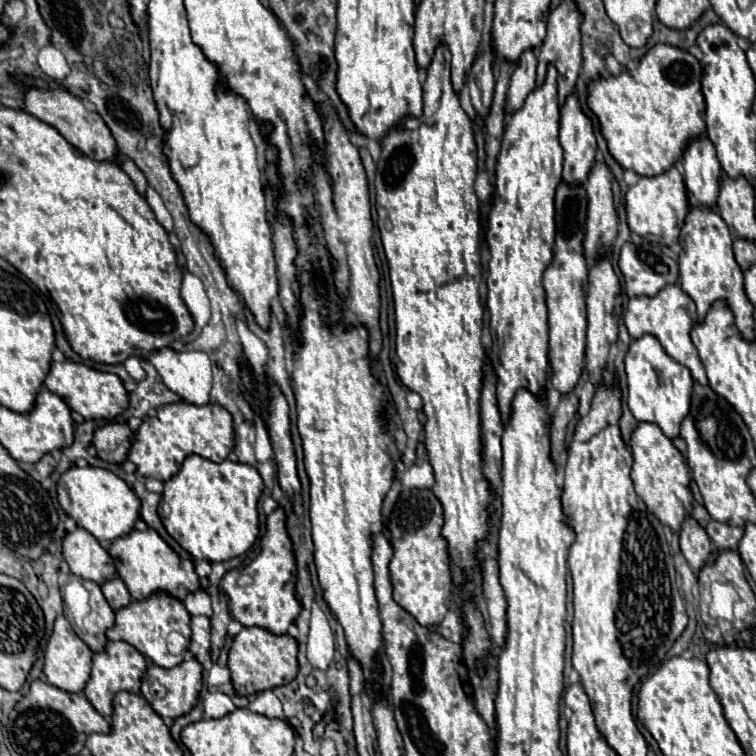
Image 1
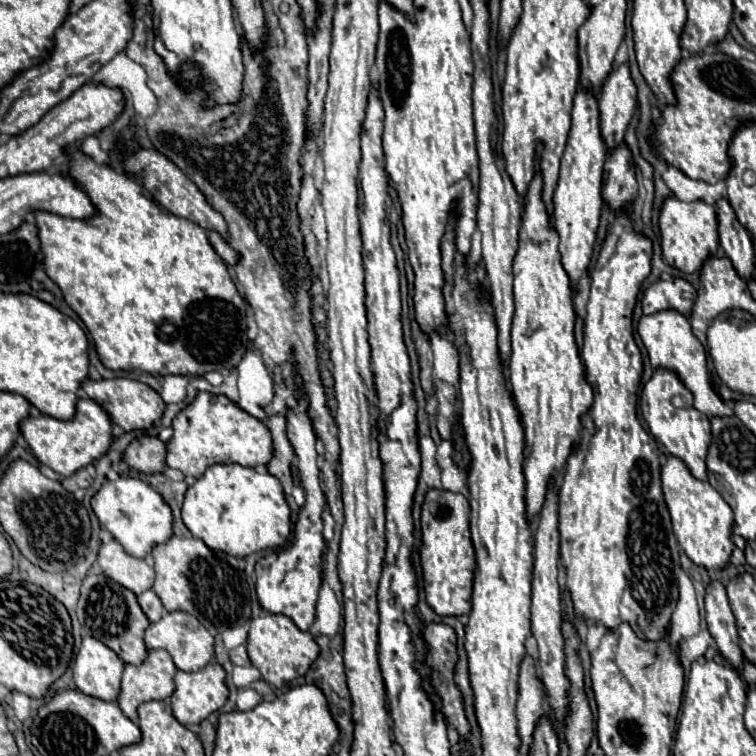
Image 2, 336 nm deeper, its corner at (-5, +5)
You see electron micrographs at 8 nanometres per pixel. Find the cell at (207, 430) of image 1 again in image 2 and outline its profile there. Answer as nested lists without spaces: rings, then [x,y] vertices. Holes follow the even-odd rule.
[[[199,393],[195,401],[173,419],[173,431],[173,439],[167,443],[167,465],[191,477],[201,477],[205,469],[215,463],[257,467],[267,465],[273,457],[271,431],[225,395]]]

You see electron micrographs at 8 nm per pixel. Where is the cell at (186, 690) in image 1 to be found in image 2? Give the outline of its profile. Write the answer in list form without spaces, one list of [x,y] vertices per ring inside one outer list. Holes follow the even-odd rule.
[[[211,661],[195,673],[179,671],[175,675],[175,685],[177,689],[171,695],[171,707],[173,715],[183,725],[201,723],[211,713],[219,711],[229,697],[225,669],[217,661]]]

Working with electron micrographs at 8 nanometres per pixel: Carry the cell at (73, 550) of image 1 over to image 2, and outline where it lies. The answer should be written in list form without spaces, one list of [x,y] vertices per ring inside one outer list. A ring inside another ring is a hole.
[[[109,541],[101,545],[97,563],[101,565],[103,573],[109,579],[127,587],[135,595],[153,587],[153,581],[155,581],[153,567],[145,559],[137,559],[125,553],[121,543],[117,541]]]

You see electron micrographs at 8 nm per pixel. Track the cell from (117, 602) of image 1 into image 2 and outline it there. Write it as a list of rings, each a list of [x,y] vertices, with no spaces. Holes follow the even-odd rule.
[[[149,589],[149,591],[141,593],[137,599],[139,599],[139,605],[141,605],[141,609],[145,611],[145,615],[149,617],[149,621],[151,621],[151,623],[155,623],[155,621],[159,621],[159,619],[163,617],[165,607],[163,607],[161,599],[157,597],[157,593],[155,593],[153,589]]]

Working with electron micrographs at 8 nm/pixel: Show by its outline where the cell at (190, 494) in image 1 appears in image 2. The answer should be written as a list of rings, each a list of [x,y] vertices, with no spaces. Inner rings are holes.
[[[237,463],[211,465],[185,493],[183,523],[209,549],[235,557],[279,547],[291,533],[291,511],[281,483],[269,473],[257,473]]]

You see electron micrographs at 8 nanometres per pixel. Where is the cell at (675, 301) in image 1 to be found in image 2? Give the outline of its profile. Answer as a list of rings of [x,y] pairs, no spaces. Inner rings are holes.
[[[661,311],[655,315],[647,315],[647,317],[641,317],[637,331],[639,331],[639,335],[647,347],[651,365],[657,369],[667,369],[671,373],[677,373],[677,377],[693,393],[695,409],[705,413],[709,419],[711,417],[733,417],[733,409],[727,407],[711,387],[711,379],[707,373],[705,349],[703,349],[701,341],[693,335],[691,325],[689,325],[685,315],[681,315],[677,311]]]

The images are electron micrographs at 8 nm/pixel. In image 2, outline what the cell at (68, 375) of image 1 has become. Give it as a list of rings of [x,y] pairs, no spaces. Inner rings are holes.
[[[87,379],[81,389],[87,393],[89,399],[99,403],[111,417],[111,421],[125,431],[147,431],[151,429],[165,411],[165,401],[157,391],[153,391],[149,385],[139,383],[135,379],[101,379],[101,381],[91,381]]]

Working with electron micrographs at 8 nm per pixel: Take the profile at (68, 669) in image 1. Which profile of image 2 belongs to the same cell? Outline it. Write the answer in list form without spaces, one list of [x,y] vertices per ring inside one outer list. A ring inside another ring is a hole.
[[[83,637],[81,649],[75,659],[73,679],[85,695],[115,701],[121,693],[121,675],[125,663],[93,637]]]

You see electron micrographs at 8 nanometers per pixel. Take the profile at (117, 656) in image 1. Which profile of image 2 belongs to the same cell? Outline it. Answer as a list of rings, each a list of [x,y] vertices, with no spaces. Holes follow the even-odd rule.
[[[151,649],[141,665],[125,665],[119,707],[121,711],[137,723],[137,707],[145,701],[167,699],[175,691],[173,677],[177,667],[171,655],[163,649]]]

